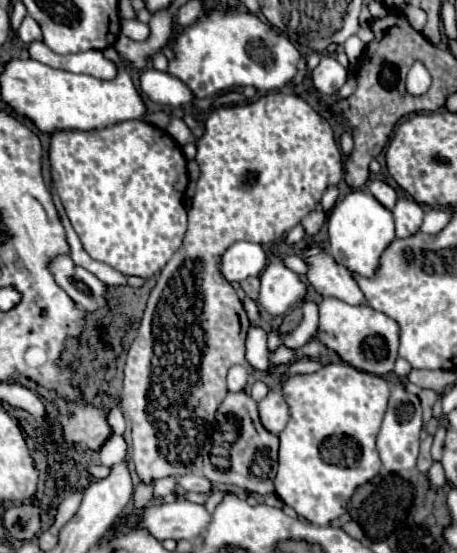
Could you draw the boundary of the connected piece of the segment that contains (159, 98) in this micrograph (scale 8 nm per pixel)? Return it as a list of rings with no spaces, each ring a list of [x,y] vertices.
[[[145,71],[143,91],[147,93],[151,101],[161,103],[161,105],[171,105],[171,107],[187,105],[193,99],[191,89],[183,81],[163,71]]]

